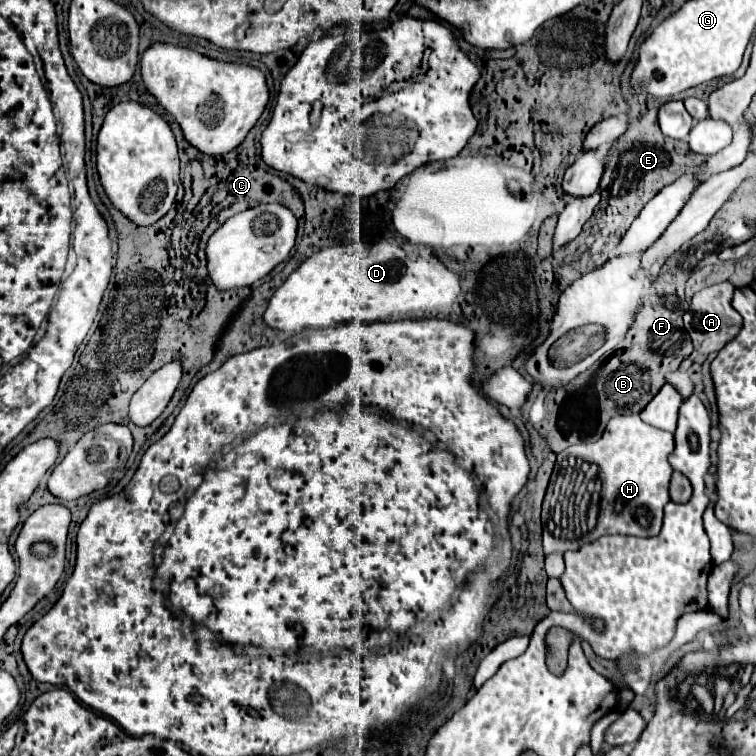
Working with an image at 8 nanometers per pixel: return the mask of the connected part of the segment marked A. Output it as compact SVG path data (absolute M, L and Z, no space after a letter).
M725 281L725 283L719 283L719 285L705 287L705 289L701 289L699 293L693 295L691 307L683 315L683 319L685 319L685 329L691 335L695 351L699 351L699 353L719 351L719 349L723 349L723 345L727 345L739 333L743 321L741 321L741 315L731 305L733 291L735 291L735 287L729 281Z

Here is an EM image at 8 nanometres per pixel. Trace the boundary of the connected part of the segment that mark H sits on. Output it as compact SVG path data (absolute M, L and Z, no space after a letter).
M637 413L631 415L619 415L613 417L607 423L607 429L603 437L595 443L579 443L571 453L575 451L575 457L583 457L583 461L595 461L599 465L599 479L603 483L601 489L601 535L635 535L635 537L655 537L661 531L661 519L663 519L663 507L667 503L667 489L671 479L671 465L667 461L669 453L673 451L675 441L673 435L667 431L661 431L657 427L651 427L639 419Z

